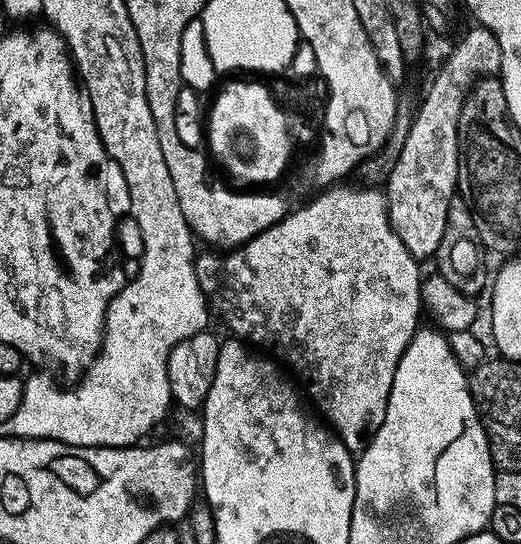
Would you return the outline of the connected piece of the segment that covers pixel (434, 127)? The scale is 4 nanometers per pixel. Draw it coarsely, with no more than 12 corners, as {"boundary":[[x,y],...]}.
{"boundary":[[474,26],[422,100],[385,187],[391,225],[438,257],[459,192],[459,123],[503,71]]}

